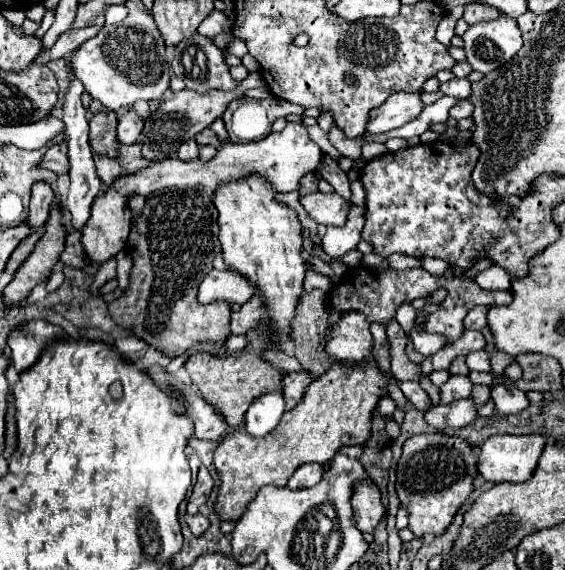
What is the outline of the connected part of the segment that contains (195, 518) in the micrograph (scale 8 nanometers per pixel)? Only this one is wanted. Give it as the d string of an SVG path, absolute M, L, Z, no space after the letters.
M197 513L197 515L187 515L185 521L187 521L187 525L189 525L189 529L191 529L191 533L193 533L195 537L203 535L205 529L209 527L209 519L203 517L201 513Z

